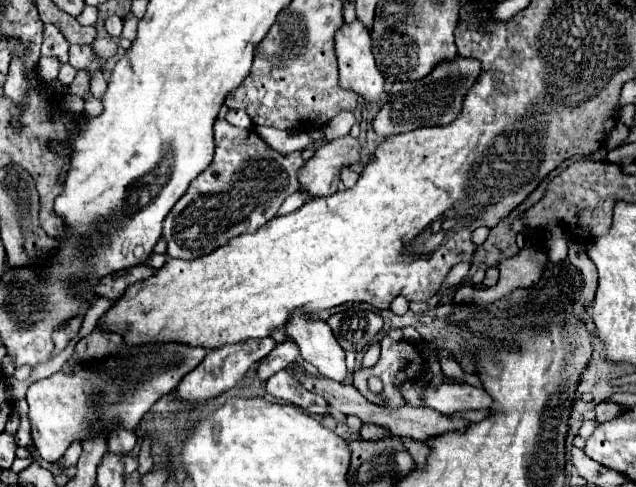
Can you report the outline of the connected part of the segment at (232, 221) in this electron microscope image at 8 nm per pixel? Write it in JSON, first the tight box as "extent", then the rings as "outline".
{"extent":[164,120,304,258],"outline":[[[216,120],[214,124],[214,144],[216,154],[212,164],[198,174],[184,196],[174,204],[174,208],[164,218],[164,238],[168,242],[168,256],[170,258],[200,258],[210,254],[212,250],[224,246],[230,238],[240,236],[244,232],[256,232],[268,220],[276,216],[280,204],[298,190],[296,172],[302,168],[304,160],[300,152],[280,154],[266,146],[266,142],[252,130],[252,128],[236,128],[226,120]]]}

